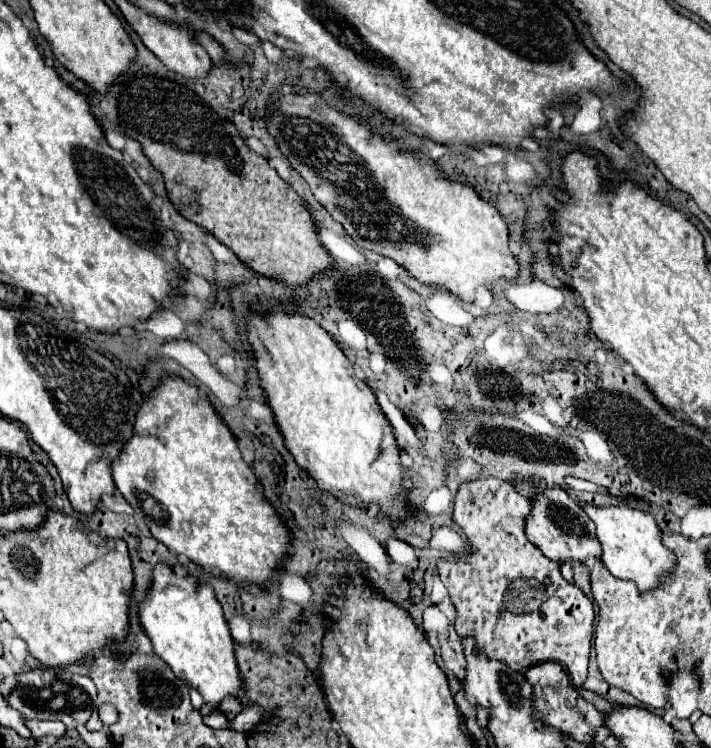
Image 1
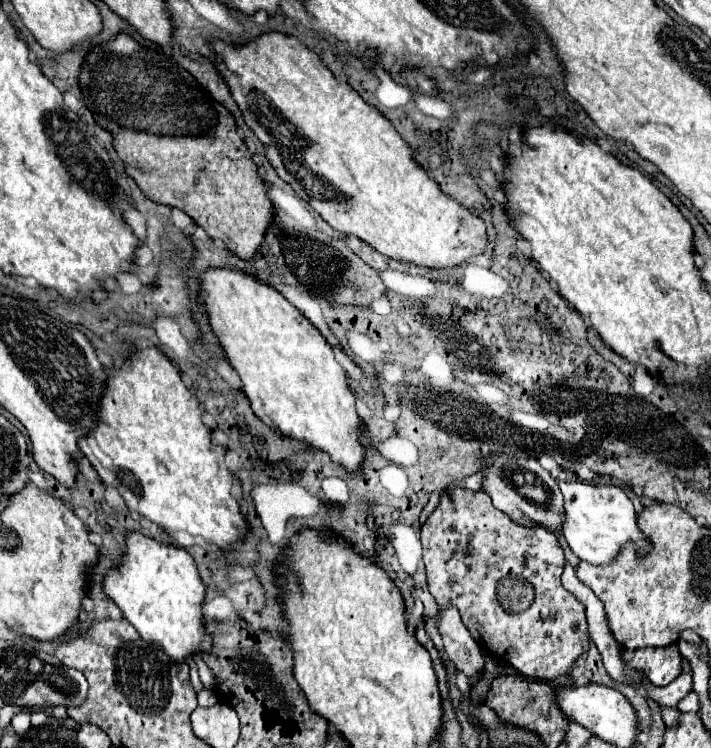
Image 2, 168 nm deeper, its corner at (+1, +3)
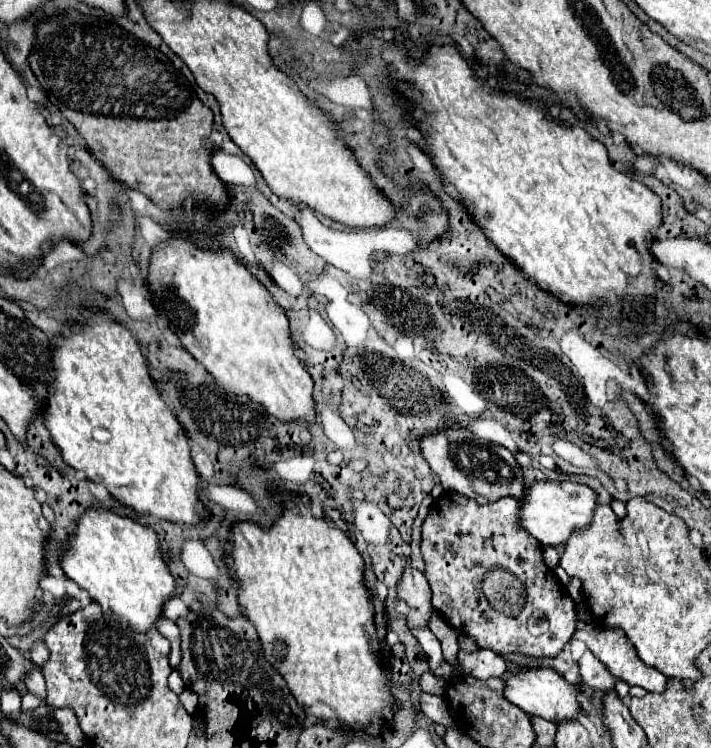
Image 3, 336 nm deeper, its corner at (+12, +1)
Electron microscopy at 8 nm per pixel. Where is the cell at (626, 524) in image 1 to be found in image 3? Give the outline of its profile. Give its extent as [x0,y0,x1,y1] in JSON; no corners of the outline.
[518,482,596,546]

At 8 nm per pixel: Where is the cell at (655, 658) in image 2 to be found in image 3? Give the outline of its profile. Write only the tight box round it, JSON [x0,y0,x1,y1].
[580,650,616,690]

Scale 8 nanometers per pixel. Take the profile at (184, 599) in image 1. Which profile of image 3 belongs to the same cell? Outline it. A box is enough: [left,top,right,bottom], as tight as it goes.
[58,508,176,632]

